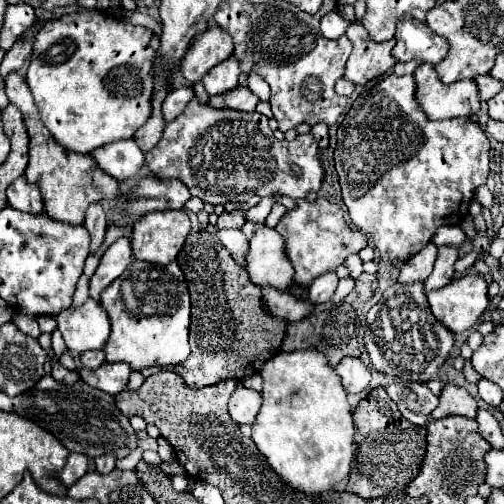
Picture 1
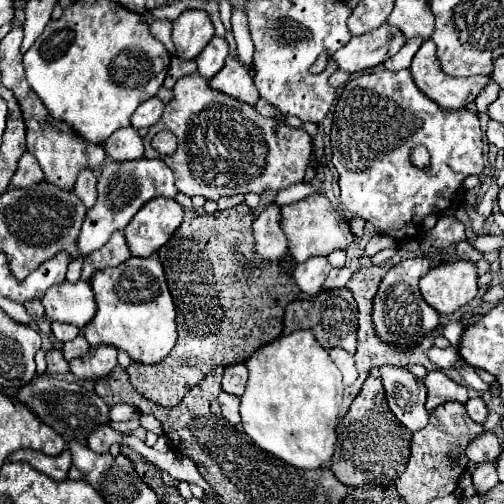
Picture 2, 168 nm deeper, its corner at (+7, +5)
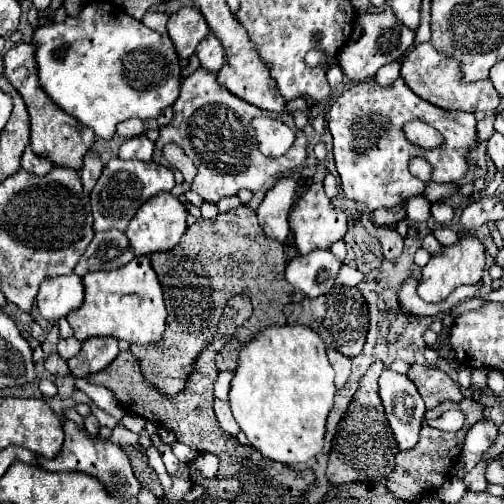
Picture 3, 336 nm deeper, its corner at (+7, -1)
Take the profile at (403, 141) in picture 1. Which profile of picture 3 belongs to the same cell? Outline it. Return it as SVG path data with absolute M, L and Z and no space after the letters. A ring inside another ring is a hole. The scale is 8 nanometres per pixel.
M398 78L394 84L390 86L380 86L376 80L366 80L360 84L350 86L348 90L344 90L340 94L340 98L332 104L330 114L328 114L328 128L332 132L334 138L334 160L336 160L336 170L340 174L342 180L342 190L344 196L350 198L352 202L360 202L366 206L368 212L374 212L376 208L396 208L406 204L410 198L420 196L424 192L424 182L420 182L418 178L412 178L412 174L408 172L408 160L412 156L424 156L430 164L432 164L432 182L444 184L444 182L456 182L460 178L466 176L466 172L470 170L470 162L468 162L468 152L470 146L476 140L476 118L472 112L448 112L442 110L430 102L424 102L420 96L416 96L402 78ZM410 120L422 120L426 124L430 124L432 128L436 128L442 136L444 136L444 144L438 148L420 148L416 144L412 144L406 136L402 126Z

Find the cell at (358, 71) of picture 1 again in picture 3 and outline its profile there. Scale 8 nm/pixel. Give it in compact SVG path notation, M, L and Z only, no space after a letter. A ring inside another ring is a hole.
M386 6L386 10L380 14L360 14L358 22L364 28L364 36L358 42L346 44L344 50L340 52L340 66L352 82L362 82L362 80L374 78L374 74L378 72L380 66L400 60L414 42L414 30L400 26L400 22L396 22L396 16L392 14L390 6Z

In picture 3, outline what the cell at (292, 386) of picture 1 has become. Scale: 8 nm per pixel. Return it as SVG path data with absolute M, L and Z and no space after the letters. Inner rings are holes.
M272 326L240 350L236 376L230 388L230 406L250 444L264 456L294 466L314 460L324 448L326 418L334 406L334 370L326 358L322 338L306 326Z

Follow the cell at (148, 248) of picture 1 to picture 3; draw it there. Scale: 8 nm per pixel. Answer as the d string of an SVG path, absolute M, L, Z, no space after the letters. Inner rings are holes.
M158 194L156 198L150 198L136 212L136 216L130 220L130 224L126 228L126 236L130 240L130 246L132 246L134 254L136 256L146 256L146 254L164 252L164 250L170 250L172 246L176 246L180 242L182 234L186 232L186 216L188 216L186 208L172 194Z

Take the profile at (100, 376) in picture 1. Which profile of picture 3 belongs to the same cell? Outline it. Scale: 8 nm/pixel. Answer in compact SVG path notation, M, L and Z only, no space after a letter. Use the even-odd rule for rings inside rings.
M90 338L82 344L80 354L68 360L70 372L78 378L86 378L98 370L104 370L118 356L118 352L120 350L114 338Z

